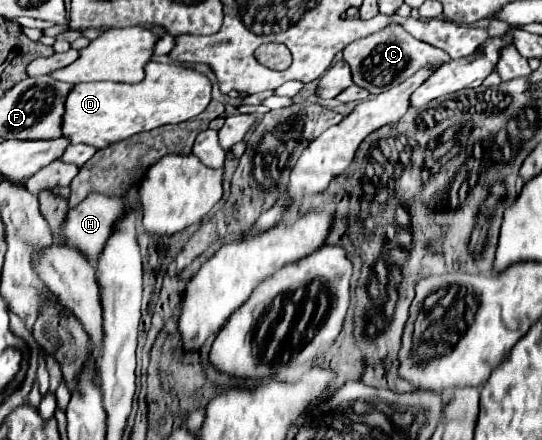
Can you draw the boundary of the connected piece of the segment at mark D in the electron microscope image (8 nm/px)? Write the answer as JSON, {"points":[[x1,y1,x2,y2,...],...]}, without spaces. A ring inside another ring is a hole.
{"points":[[152,61,146,65,144,81,140,81,138,85,124,85,112,81,76,85,66,99,62,133,72,143,86,143,102,149,136,133,150,131,160,125,176,125,200,115,212,99,210,91,210,79,194,71,192,67,162,65]]}

